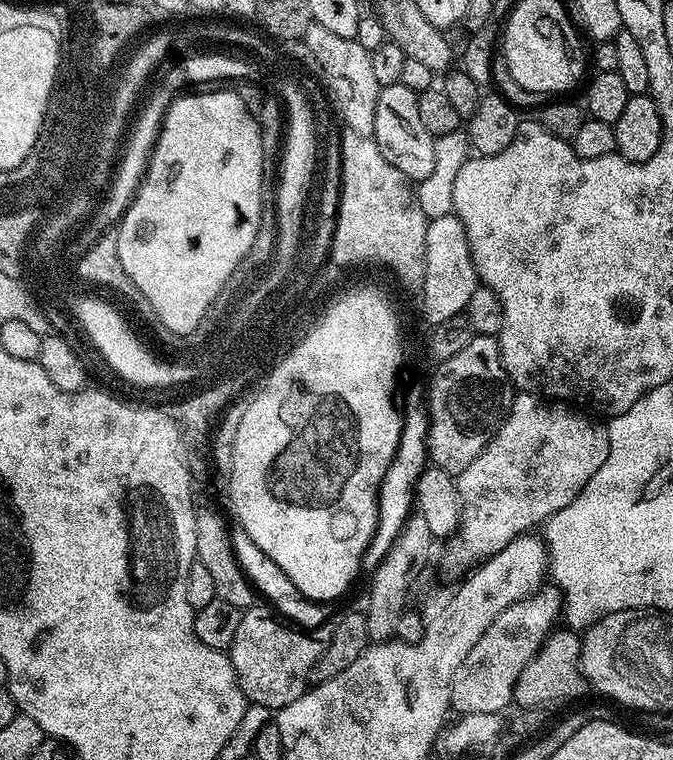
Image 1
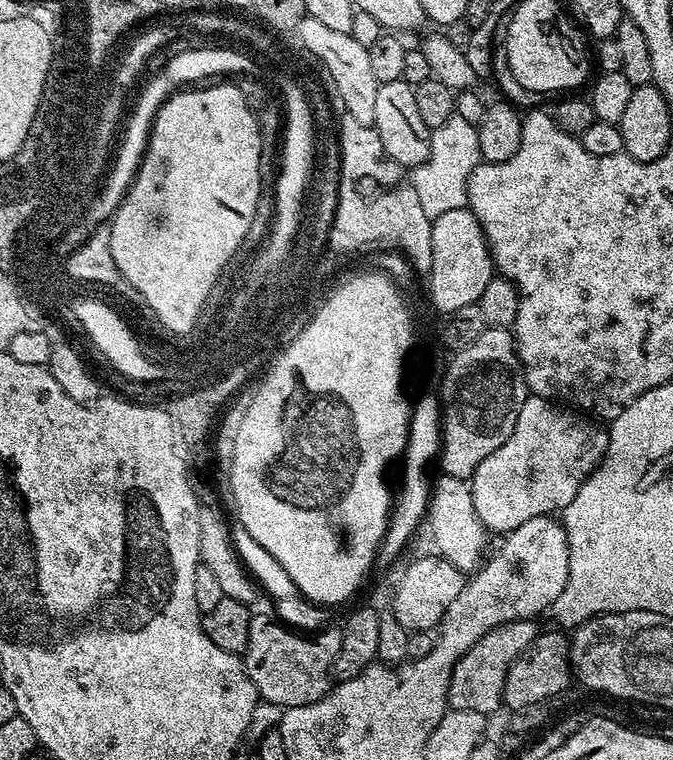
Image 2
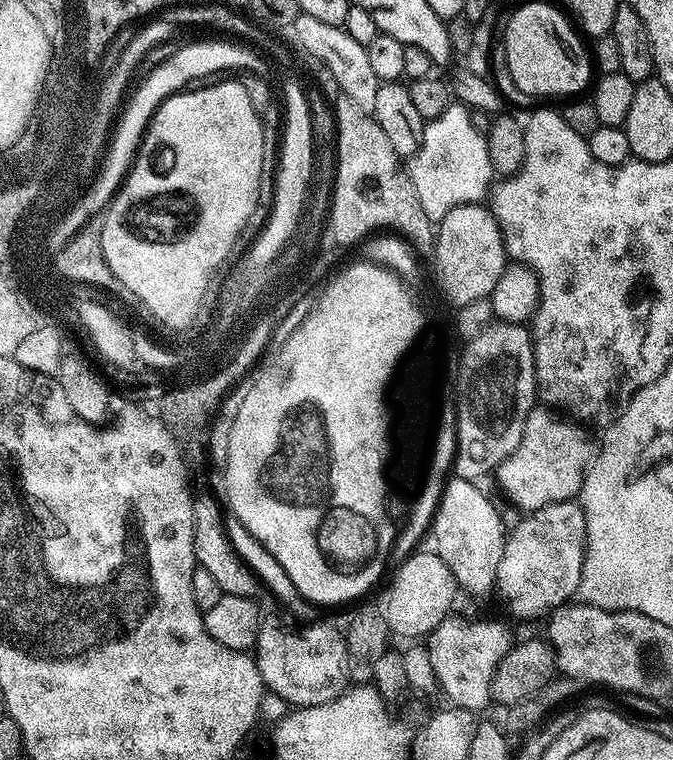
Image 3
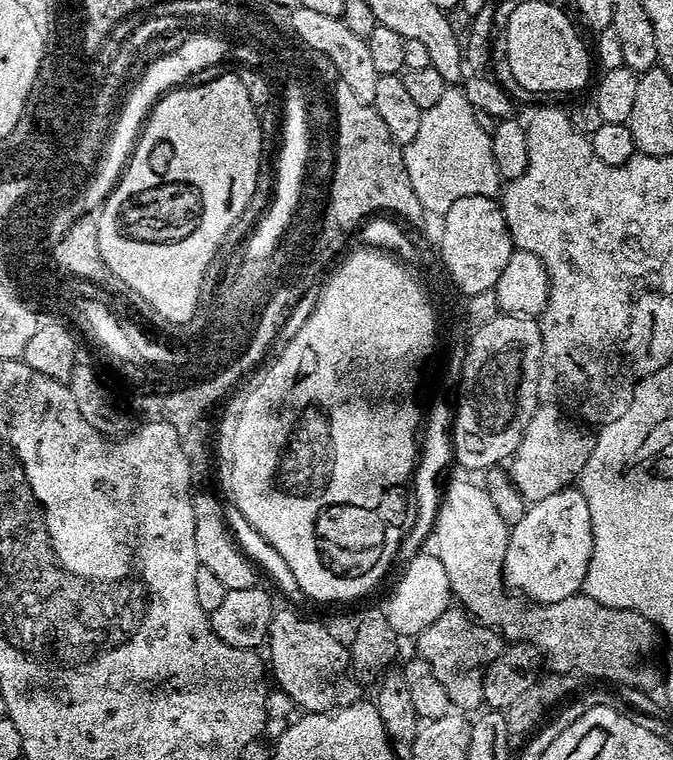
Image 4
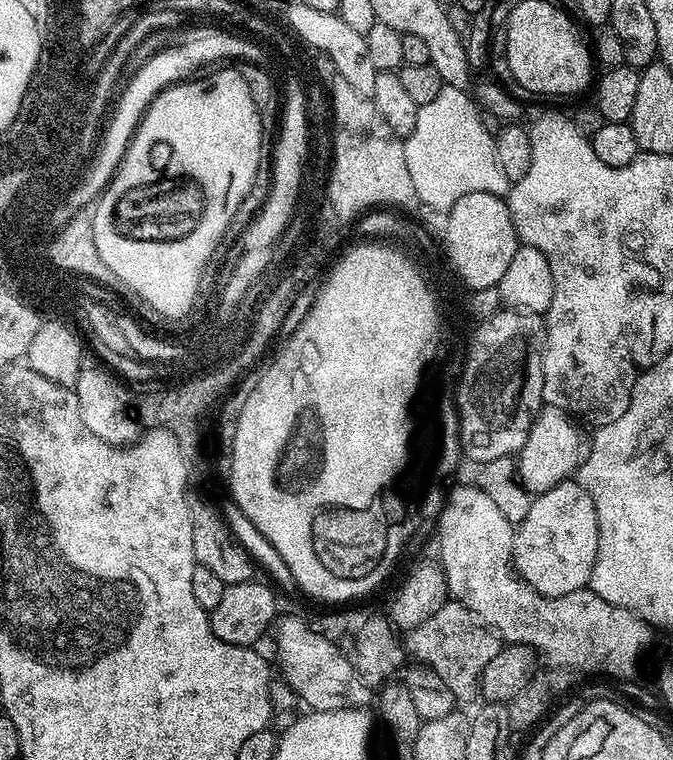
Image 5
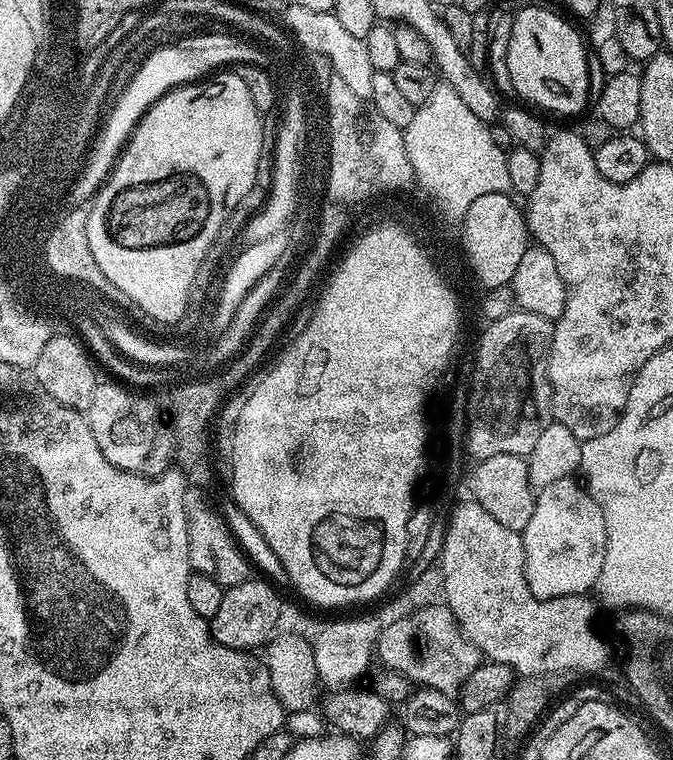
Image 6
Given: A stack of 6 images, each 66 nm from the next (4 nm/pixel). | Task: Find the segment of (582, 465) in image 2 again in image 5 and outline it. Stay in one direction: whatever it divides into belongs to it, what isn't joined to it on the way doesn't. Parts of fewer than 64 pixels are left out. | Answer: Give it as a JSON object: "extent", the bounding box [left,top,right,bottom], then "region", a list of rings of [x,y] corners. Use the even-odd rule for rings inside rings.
{"extent":[518,406,582,494],"region":[[[547,406],[541,408],[540,415],[536,417],[536,423],[532,425],[530,434],[518,454],[518,479],[529,493],[539,494],[550,490],[561,484],[563,480],[569,479],[579,469],[582,459],[582,444],[580,448],[580,432],[575,426],[577,427],[568,413]]]}

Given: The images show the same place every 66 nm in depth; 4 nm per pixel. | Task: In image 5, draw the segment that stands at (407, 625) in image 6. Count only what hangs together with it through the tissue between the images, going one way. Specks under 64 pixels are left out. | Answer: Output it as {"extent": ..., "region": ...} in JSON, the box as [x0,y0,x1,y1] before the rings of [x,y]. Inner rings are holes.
{"extent":[404,600,501,702],"region":[[[447,600],[434,612],[428,620],[409,631],[404,638],[404,648],[414,662],[427,667],[448,687],[455,701],[466,702],[475,698],[478,692],[479,678],[482,670],[496,658],[501,650],[495,633],[482,626],[466,627],[467,612],[462,605],[453,600]]]}

